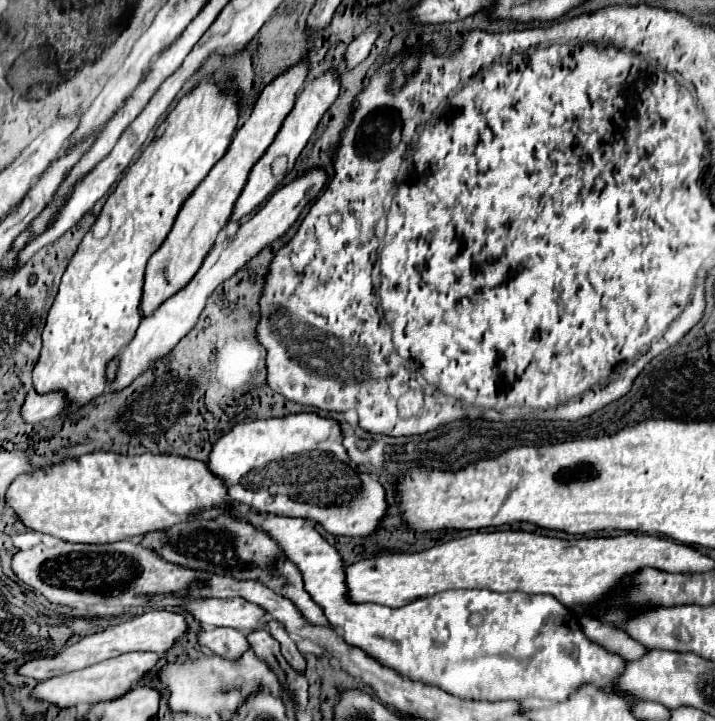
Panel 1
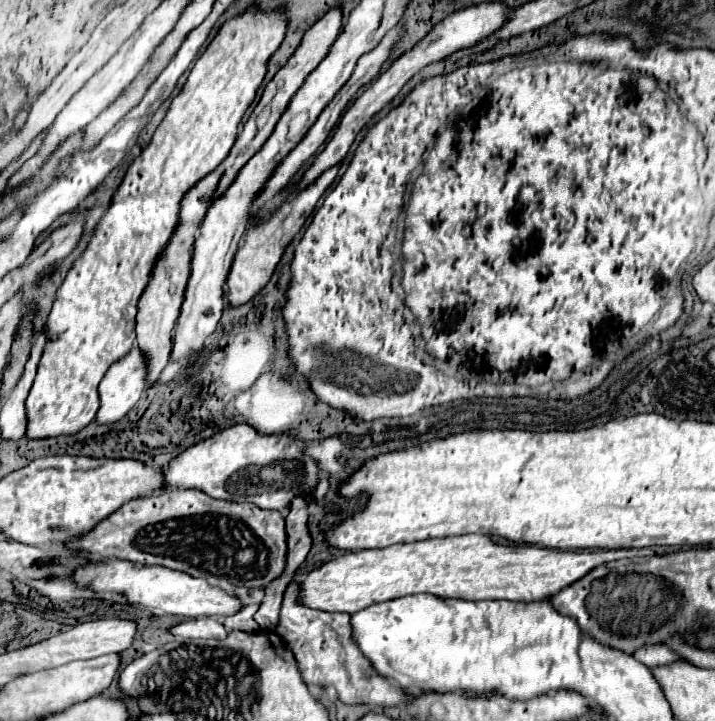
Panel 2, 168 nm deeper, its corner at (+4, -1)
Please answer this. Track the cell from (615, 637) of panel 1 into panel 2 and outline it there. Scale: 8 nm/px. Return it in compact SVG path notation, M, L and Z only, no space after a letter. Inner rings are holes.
M665 645L641 647L639 651L635 651L633 657L635 657L637 661L641 661L643 665L647 665L649 669L661 667L661 665L669 665L669 663L675 663L675 661L685 661L683 657L679 657L679 653L673 653L673 651L667 649Z

